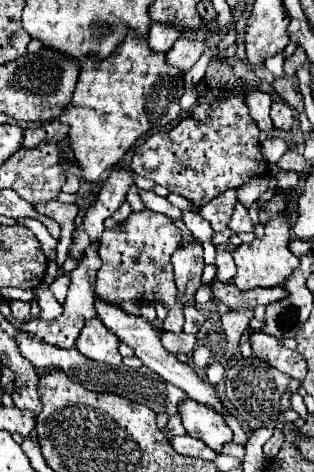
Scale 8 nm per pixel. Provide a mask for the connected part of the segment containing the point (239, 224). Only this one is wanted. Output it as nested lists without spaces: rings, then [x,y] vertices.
[[[242,202],[236,204],[228,228],[230,228],[232,232],[250,232],[250,230],[252,230],[252,224],[250,224],[250,220],[248,220],[248,208],[246,208]]]

